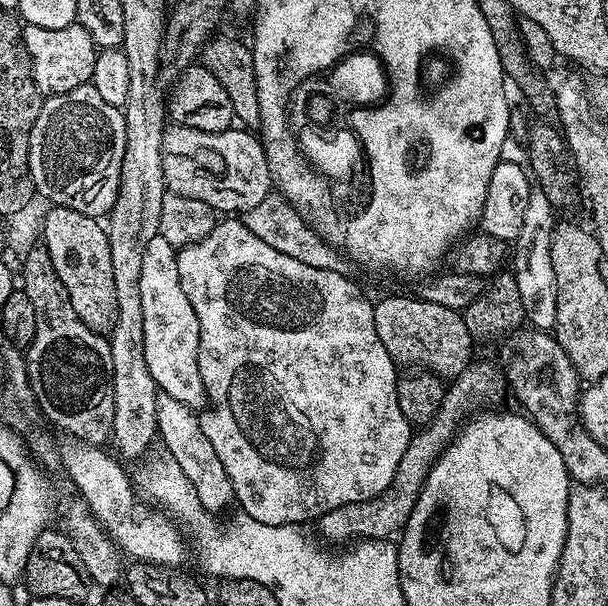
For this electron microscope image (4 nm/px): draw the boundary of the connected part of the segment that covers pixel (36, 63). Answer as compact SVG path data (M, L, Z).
M80 24L67 28L39 28L26 25L23 30L25 51L33 65L33 79L42 95L72 92L75 88L91 83L99 47Z

